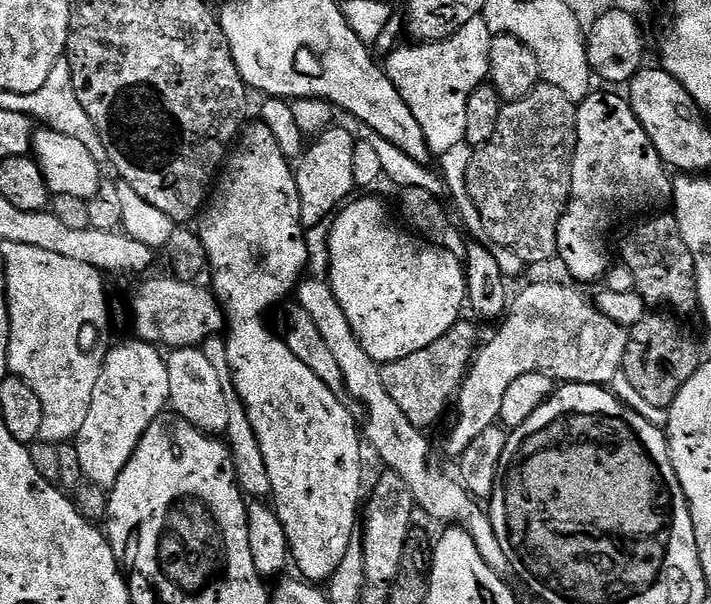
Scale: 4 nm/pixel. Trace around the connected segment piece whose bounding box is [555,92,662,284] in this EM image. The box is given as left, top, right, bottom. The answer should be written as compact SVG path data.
M596 92L593 96L585 98L581 104L577 103L574 108L574 147L570 152L570 179L566 184L566 196L567 200L564 206L564 212L560 216L560 221L556 223L556 250L555 255L560 256L560 260L564 263L564 268L573 276L576 280L581 280L582 283L588 284L591 280L599 281L604 276L605 272L610 267L610 261L608 256L604 253L604 231L619 218L620 212L640 212L648 203L652 200L652 195L656 192L656 179L660 176L660 168L662 169L662 161L659 156L656 155L656 151L653 150L647 143L646 137L643 132L640 131L634 114L627 103L620 102L615 104L612 100L607 100L602 93Z

